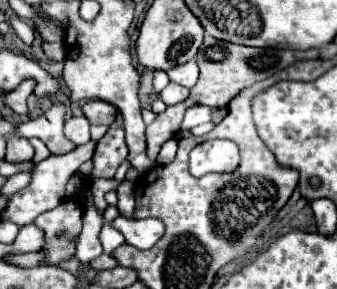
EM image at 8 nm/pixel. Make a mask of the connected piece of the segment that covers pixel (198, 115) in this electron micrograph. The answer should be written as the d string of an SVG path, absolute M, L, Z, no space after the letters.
M195 106L195 108L189 108L185 112L185 120L181 124L181 130L191 130L193 126L199 126L199 124L205 124L211 120L211 108L209 106Z

